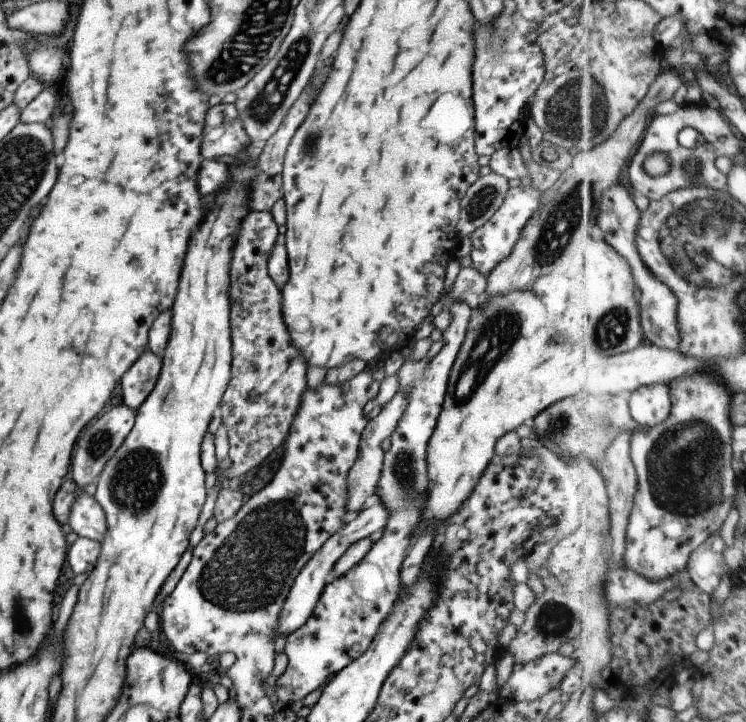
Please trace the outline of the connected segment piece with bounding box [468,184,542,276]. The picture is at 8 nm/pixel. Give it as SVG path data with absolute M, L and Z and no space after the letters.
M518 186L509 188L508 194L502 203L502 206L496 210L494 216L484 226L474 230L468 237L471 240L472 250L469 254L472 259L471 265L482 274L488 276L500 262L504 262L514 250L518 238L521 236L522 228L528 223L528 220L538 210L541 202L542 192L536 190L534 186Z

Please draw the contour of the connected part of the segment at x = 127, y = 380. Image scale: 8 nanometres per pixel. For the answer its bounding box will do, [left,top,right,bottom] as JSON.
[120,349,163,410]

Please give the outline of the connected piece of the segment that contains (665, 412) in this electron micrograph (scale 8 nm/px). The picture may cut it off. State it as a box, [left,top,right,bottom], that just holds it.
[627,384,673,428]

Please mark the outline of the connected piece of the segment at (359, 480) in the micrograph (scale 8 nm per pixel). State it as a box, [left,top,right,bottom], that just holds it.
[346,392,408,517]

